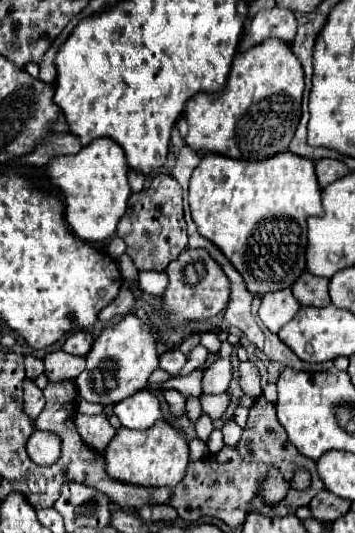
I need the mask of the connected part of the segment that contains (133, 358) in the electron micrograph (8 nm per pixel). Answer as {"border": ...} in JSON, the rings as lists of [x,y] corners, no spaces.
{"border":[[[128,314],[116,326],[106,328],[96,338],[96,346],[90,350],[86,358],[86,370],[76,378],[76,388],[84,396],[84,400],[108,406],[118,404],[130,398],[132,394],[144,390],[150,374],[158,368],[156,334],[158,332],[150,324],[142,326],[136,314]]]}

